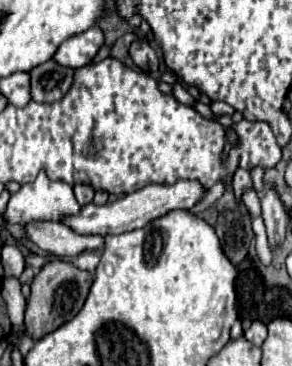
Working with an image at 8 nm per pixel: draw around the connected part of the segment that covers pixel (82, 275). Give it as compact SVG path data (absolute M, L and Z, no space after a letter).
M60 259L48 261L32 281L32 295L28 299L28 307L24 315L24 325L26 331L32 335L32 339L38 341L44 335L52 333L54 329L58 329L60 325L68 323L82 309L92 281L94 275L90 271L82 271L76 265Z

